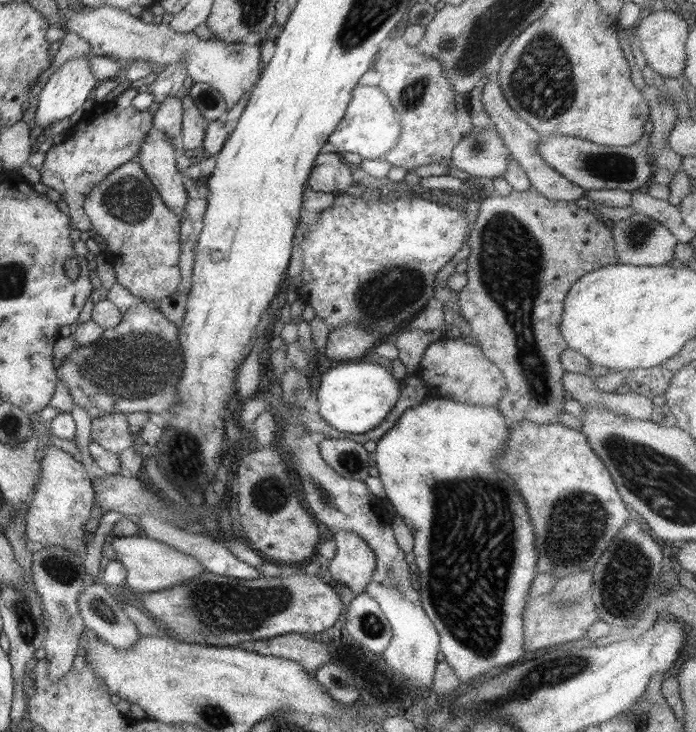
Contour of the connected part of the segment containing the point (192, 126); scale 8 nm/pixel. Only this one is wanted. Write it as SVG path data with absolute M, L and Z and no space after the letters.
M186 92L180 94L182 108L181 144L185 151L202 146L206 122L195 108L191 97Z

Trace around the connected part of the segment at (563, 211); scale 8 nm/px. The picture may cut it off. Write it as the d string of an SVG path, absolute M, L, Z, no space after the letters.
M529 186L527 192L515 192L515 190L511 190L505 196L494 193L490 197L481 198L477 220L471 226L466 244L469 248L469 253L465 260L467 263L467 270L465 270L467 282L457 292L458 306L460 307L459 312L469 325L471 330L470 336L479 344L483 356L489 362L493 362L499 368L499 372L503 374L503 378L505 378L505 393L497 401L498 412L510 425L517 424L519 421L528 421L537 425L557 423L557 417L563 412L561 404L564 401L564 388L561 386L561 376L563 376L564 370L559 362L559 355L567 349L567 345L565 345L565 341L563 341L558 327L559 322L561 322L563 300L565 300L565 294L571 288L571 284L577 282L577 279L580 279L585 273L593 272L595 269L619 262L617 256L615 256L615 242L613 242L609 224L597 217L588 208L581 209L573 201L561 202L561 200L547 200L533 186Z

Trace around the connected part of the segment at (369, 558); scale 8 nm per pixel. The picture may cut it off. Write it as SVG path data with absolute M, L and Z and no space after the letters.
M335 531L336 552L327 566L334 580L358 595L365 592L375 570L374 553L359 535L351 531Z

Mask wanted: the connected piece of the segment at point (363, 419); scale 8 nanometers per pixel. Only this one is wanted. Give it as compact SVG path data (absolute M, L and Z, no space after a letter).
M346 363L328 368L321 376L317 386L317 396L313 401L315 411L322 420L334 430L351 435L363 435L373 430L388 416L397 398L399 383L391 377L391 373L376 363Z

